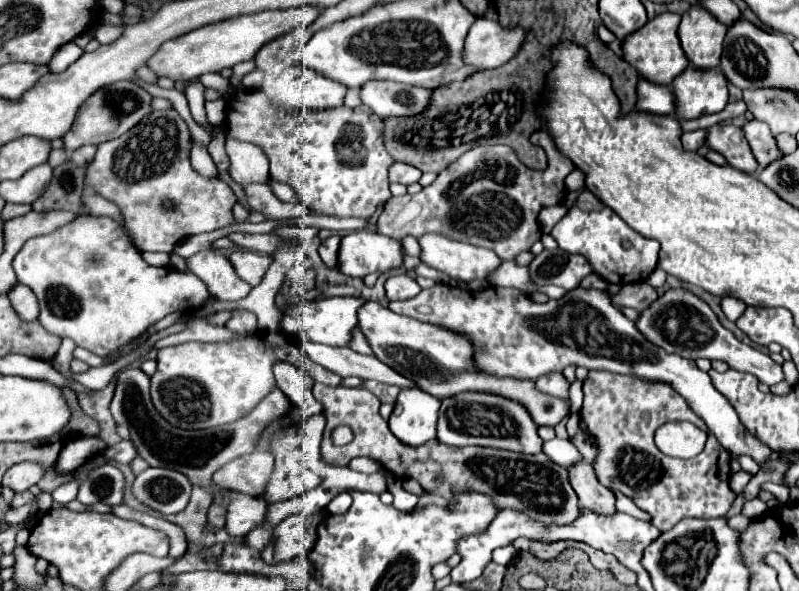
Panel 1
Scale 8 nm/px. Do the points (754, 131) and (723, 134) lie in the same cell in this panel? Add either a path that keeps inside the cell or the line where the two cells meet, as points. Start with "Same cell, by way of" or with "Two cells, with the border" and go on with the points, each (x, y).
Two cells, with the border (742, 129), (743, 133), (745, 134), (746, 140), (749, 142), (750, 150), (752, 150), (753, 155), (757, 160), (759, 170)

